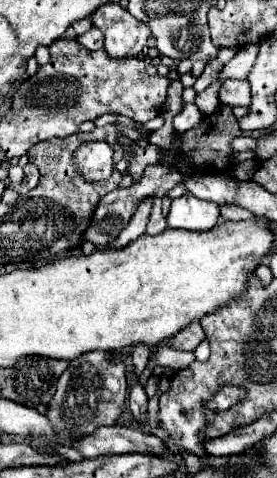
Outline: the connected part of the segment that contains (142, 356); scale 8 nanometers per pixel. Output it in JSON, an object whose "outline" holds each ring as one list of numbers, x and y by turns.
{"outline":[[138,344,138,346,134,348,134,352,132,352,132,362,134,362,134,366,136,366,136,374,138,374,138,376,140,376,142,370,146,368,148,358,150,358,150,346]]}

